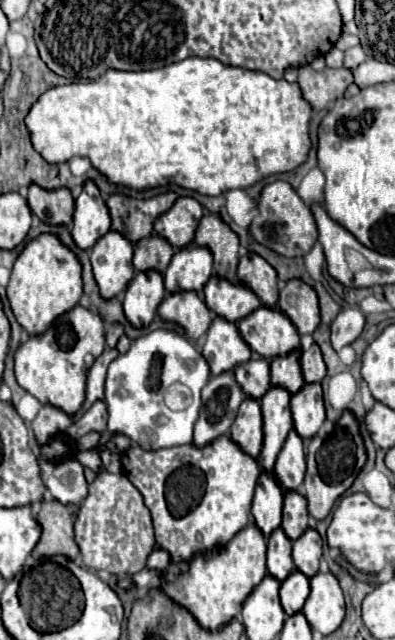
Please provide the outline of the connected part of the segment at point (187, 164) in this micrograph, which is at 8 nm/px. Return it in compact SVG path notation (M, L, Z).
M187 57L183 61L177 61L173 65L165 65L161 69L153 71L117 71L109 69L107 73L101 75L101 79L93 79L89 83L69 83L61 87L53 87L45 91L29 109L25 117L25 127L29 131L33 149L47 161L47 163L67 163L73 157L87 157L91 159L91 165L113 185L117 187L129 187L135 191L147 191L155 187L165 187L165 185L179 185L183 189L197 191L201 195L221 195L231 189L247 189L253 183L273 175L273 173L283 173L291 171L297 165L301 165L307 159L311 139L309 139L309 117L311 117L311 105L299 95L299 85L297 83L287 83L285 79L271 79L269 75L249 71L249 69L239 69L239 67L227 67L219 63L217 59L201 59L201 57Z

